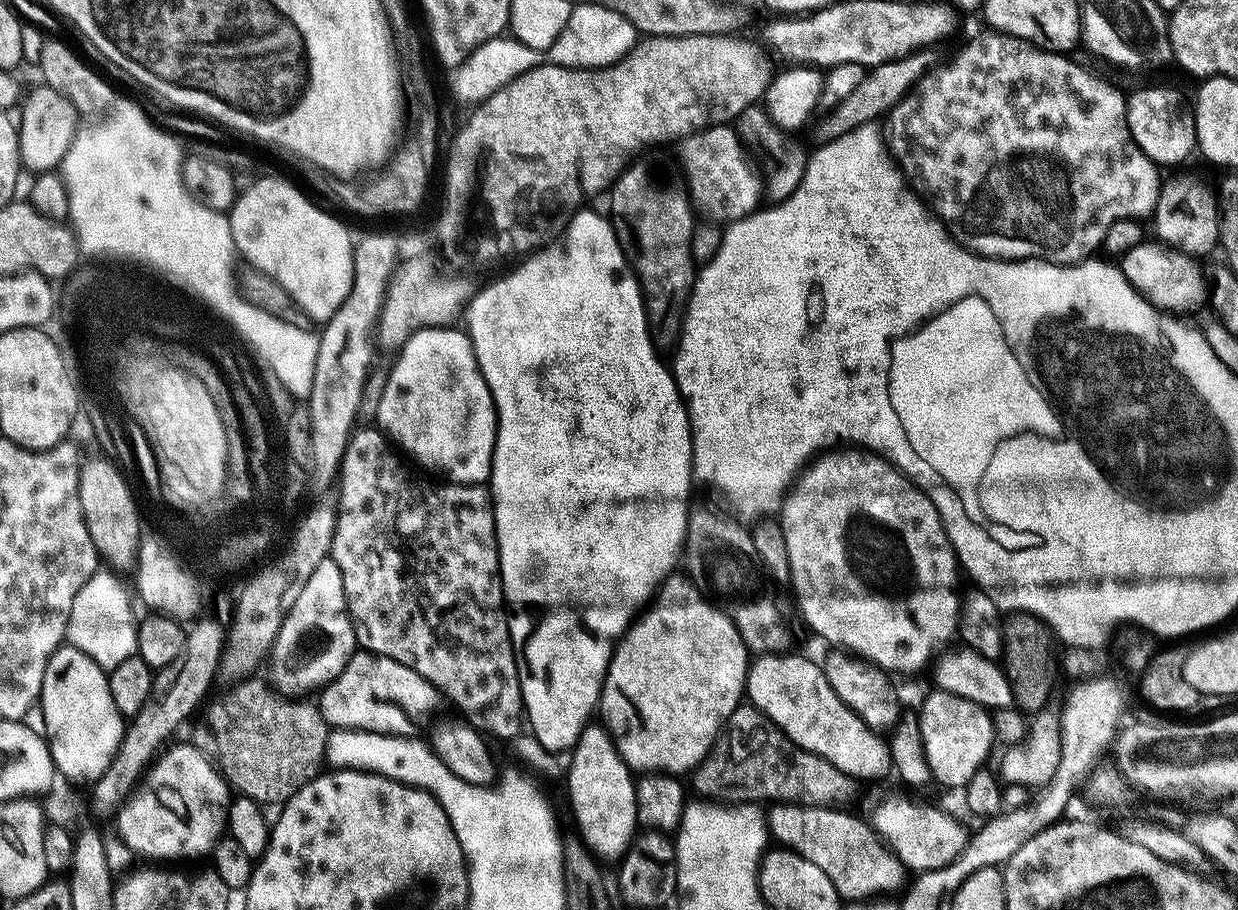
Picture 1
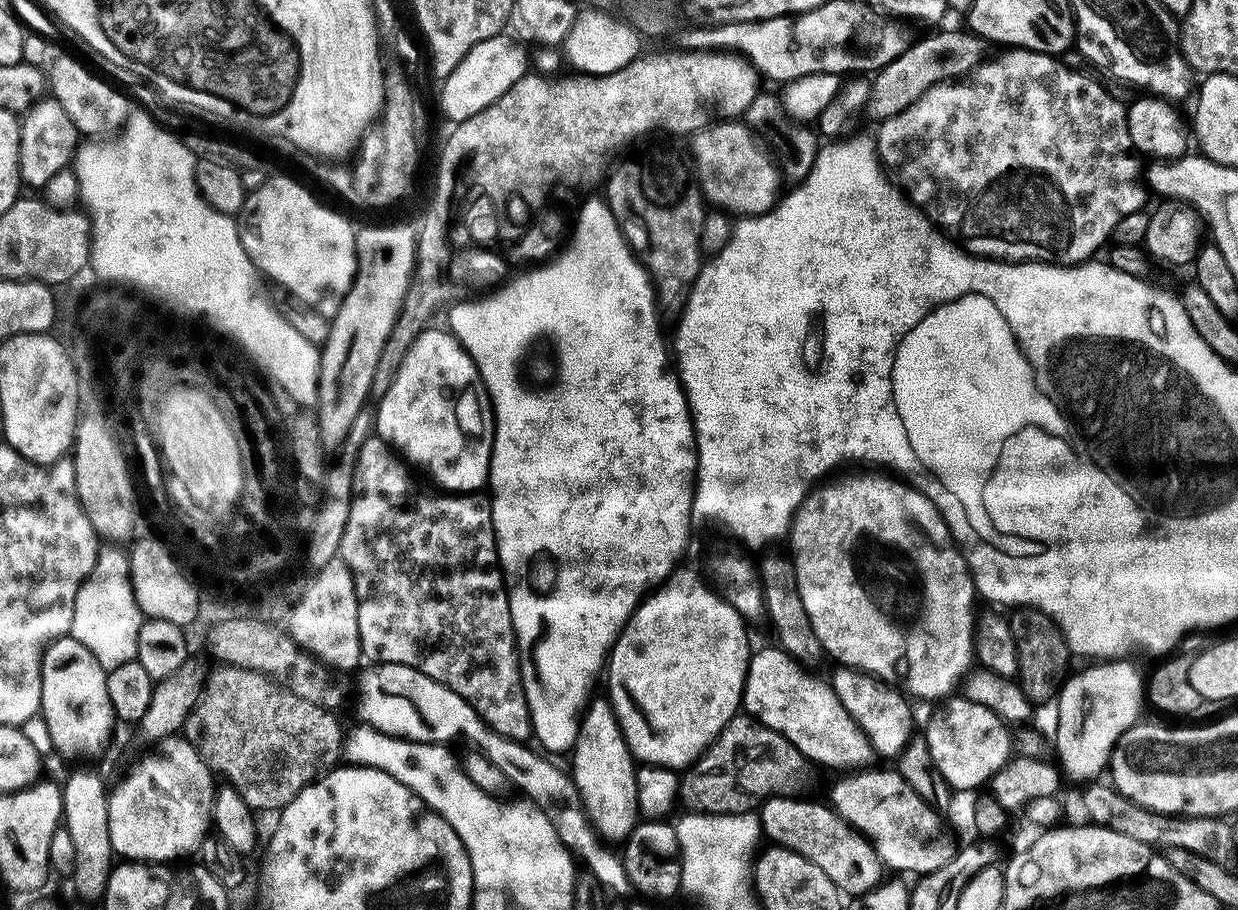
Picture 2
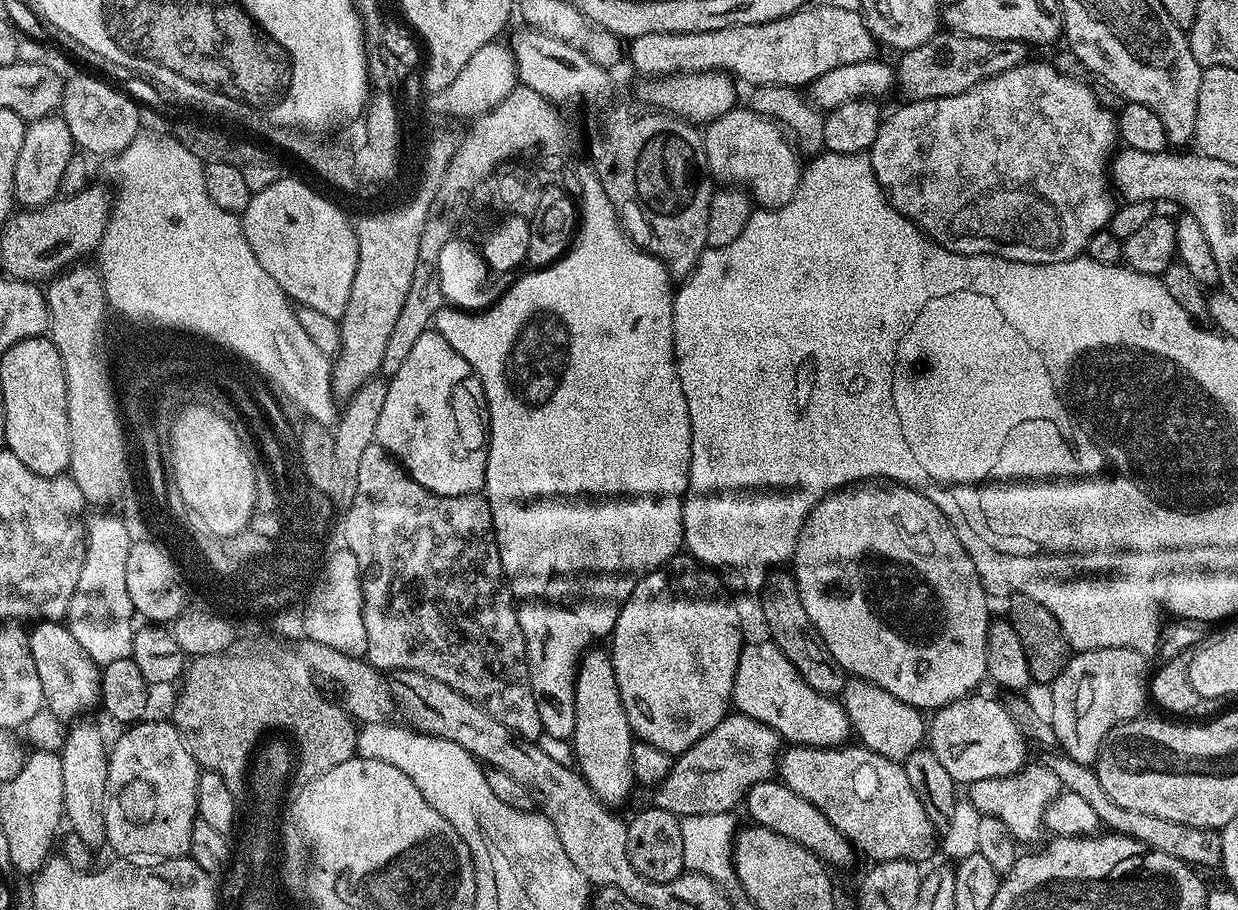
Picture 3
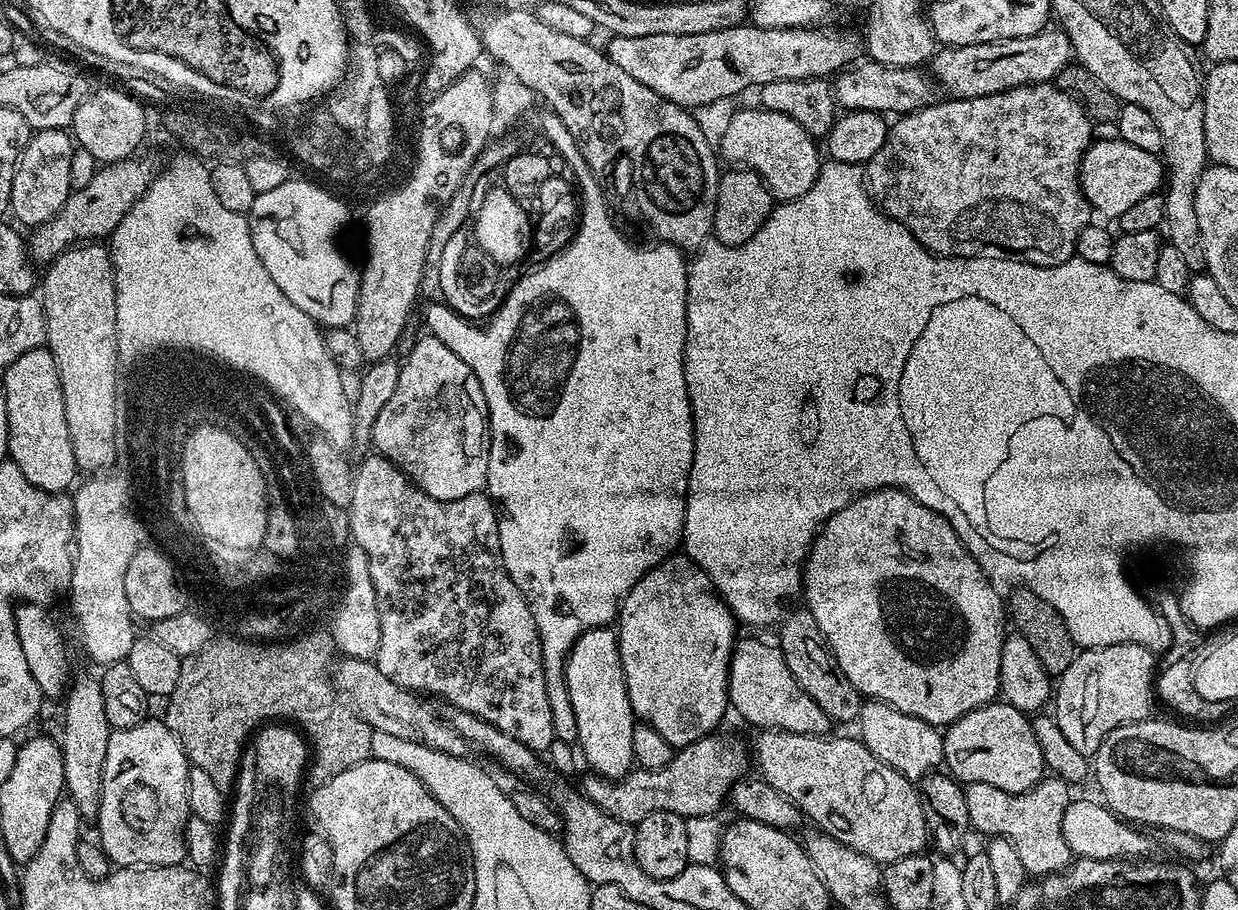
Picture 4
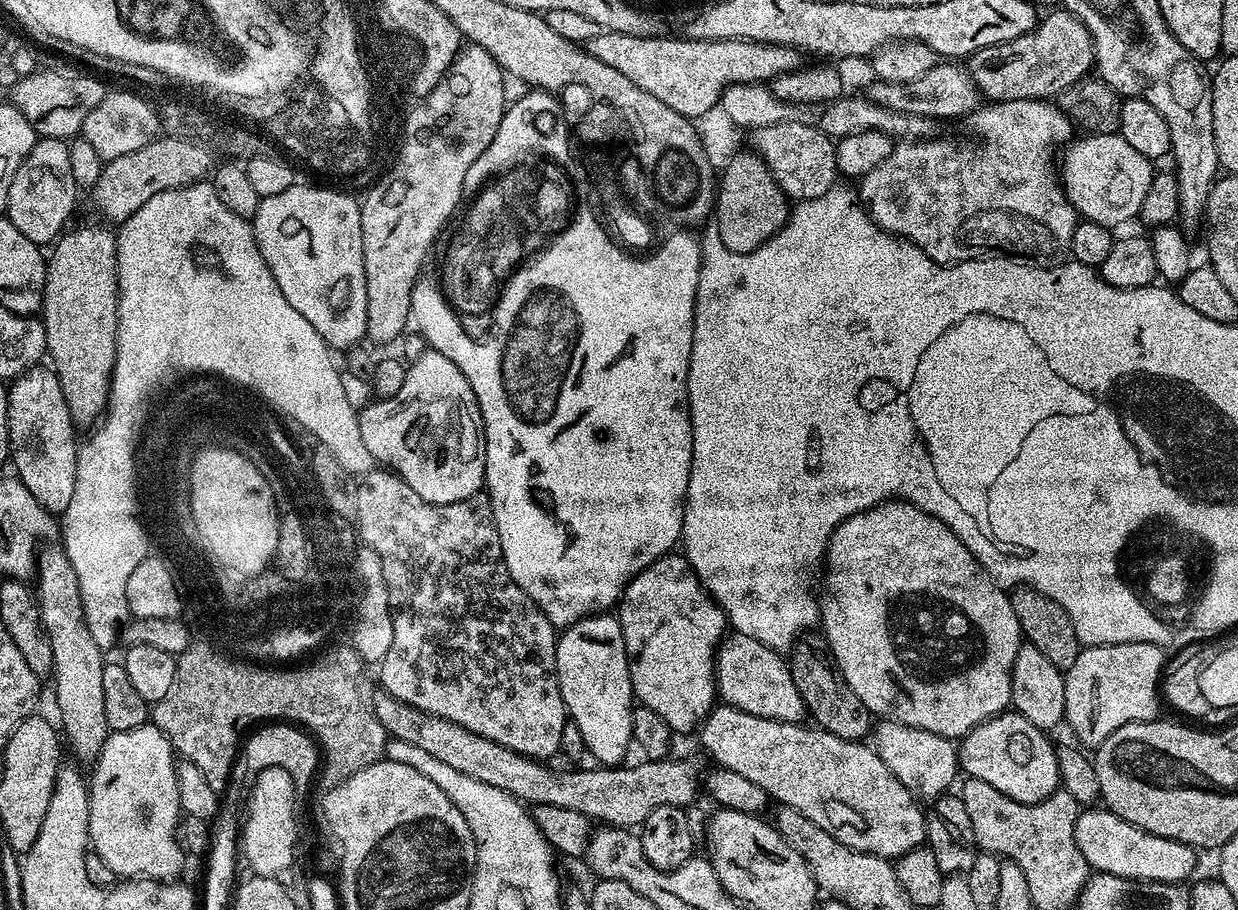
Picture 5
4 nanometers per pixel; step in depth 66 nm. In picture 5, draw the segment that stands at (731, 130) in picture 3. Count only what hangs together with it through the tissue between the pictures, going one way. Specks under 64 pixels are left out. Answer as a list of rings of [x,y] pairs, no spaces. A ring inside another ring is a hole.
[[[778,122],[755,129],[751,147],[766,162],[780,189],[793,201],[820,200],[826,190],[837,187],[836,144],[815,124]]]

